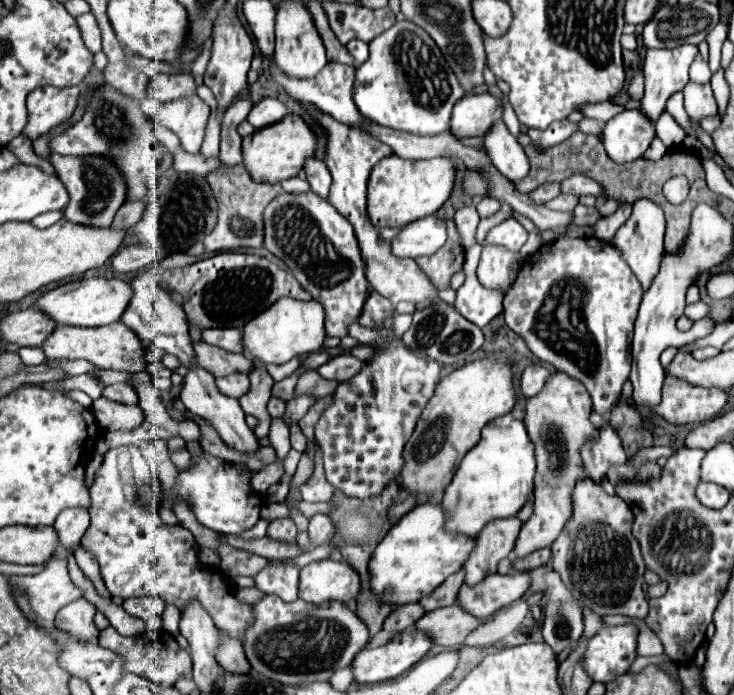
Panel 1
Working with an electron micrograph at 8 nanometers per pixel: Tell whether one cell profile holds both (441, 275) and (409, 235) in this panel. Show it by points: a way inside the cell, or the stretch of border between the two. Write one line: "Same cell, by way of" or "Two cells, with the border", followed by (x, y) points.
Two cells, with the border (415, 259), (422, 256), (433, 256), (444, 246), (448, 241), (447, 221)

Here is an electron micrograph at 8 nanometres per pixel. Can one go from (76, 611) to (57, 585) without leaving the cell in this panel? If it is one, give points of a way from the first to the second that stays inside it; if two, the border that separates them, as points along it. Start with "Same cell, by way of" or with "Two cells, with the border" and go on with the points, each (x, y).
Two cells, with the border (56, 628), (56, 614), (62, 608), (64, 608), (64, 606), (70, 604), (70, 602), (76, 601), (78, 598), (83, 597)

